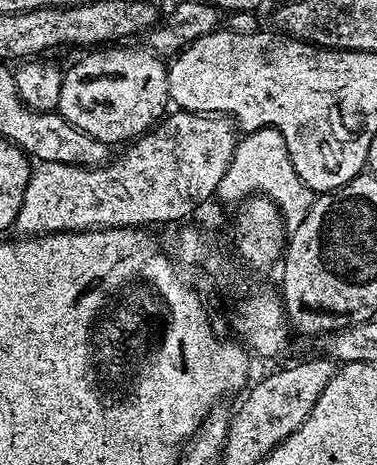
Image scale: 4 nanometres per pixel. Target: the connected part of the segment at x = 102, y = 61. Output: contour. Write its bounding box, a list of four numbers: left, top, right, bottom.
[57,46,169,146]

